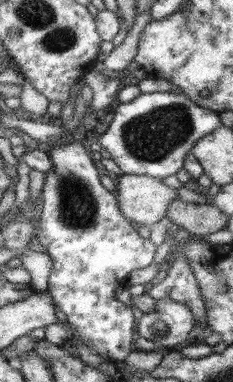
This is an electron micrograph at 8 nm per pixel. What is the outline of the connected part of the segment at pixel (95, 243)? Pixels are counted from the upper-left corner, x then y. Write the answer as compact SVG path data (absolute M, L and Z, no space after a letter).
M80 139L57 146L47 154L53 161L53 168L45 173L43 207L37 212L39 224L35 235L37 241L47 247L47 253L52 259L47 290L54 303L65 313L67 322L75 328L69 340L81 341L109 363L119 366L133 349L135 317L129 307L115 299L115 289L125 283L129 271L143 269L154 263L157 246L149 238L143 239L137 233L136 225L117 209L115 203L119 203L118 199L101 185L98 165L93 163Z

